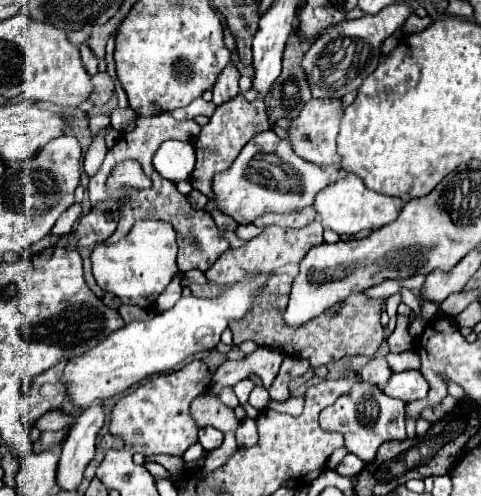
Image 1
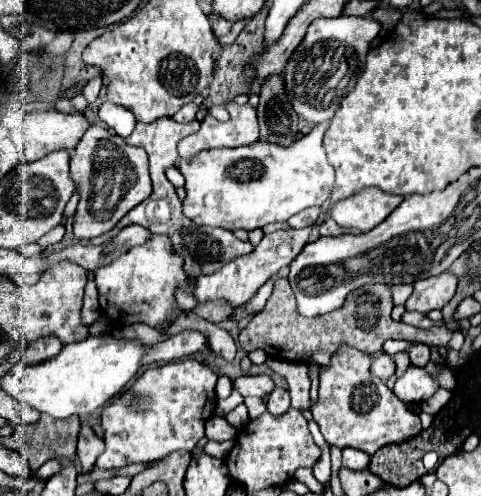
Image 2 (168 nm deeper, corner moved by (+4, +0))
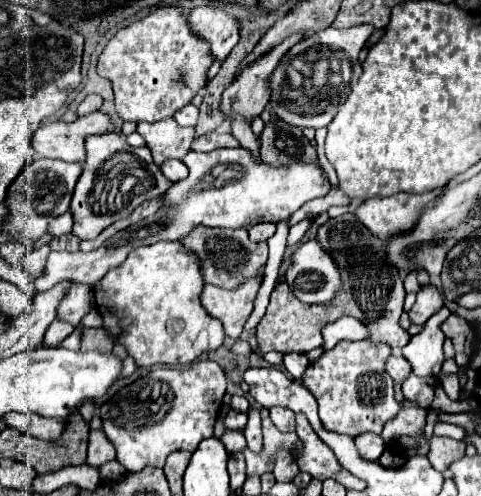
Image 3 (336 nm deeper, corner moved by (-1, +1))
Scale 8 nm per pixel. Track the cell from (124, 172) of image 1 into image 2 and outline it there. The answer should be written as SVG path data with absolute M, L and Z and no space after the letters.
M90 126L74 148L70 176L80 194L80 202L74 214L74 236L80 240L90 240L112 230L124 214L146 200L152 192L148 154L142 148L132 148L102 126Z

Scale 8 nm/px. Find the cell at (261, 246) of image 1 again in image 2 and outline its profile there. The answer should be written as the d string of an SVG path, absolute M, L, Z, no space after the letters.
M302 228L302 230L280 230L280 232L272 232L266 234L262 238L262 242L254 248L252 254L244 256L244 258L236 258L228 264L224 264L218 274L212 276L200 276L194 280L194 298L198 302L212 302L212 300L226 300L232 310L244 306L250 302L250 298L258 292L258 288L270 278L274 276L282 266L288 266L298 254L300 250L306 246L306 242L310 240L310 232L312 228Z

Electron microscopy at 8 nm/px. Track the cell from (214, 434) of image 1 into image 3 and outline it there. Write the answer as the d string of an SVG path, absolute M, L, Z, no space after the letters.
M231 409L231 411L225 415L223 425L225 425L227 431L239 431L239 429L243 429L243 427L247 425L247 415L245 415L245 413L237 413L237 411Z

